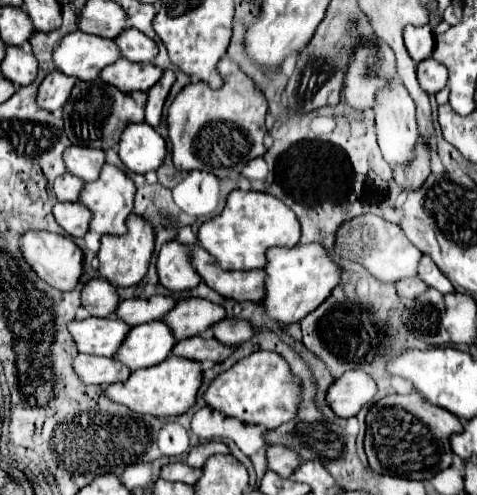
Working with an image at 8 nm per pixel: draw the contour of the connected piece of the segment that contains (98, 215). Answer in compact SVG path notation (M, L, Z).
M105 165L101 169L101 175L97 181L85 183L81 191L81 203L93 213L91 219L91 231L101 233L101 235L123 235L127 231L127 217L133 211L133 199L135 199L135 183L131 177L127 177L121 169L115 165Z

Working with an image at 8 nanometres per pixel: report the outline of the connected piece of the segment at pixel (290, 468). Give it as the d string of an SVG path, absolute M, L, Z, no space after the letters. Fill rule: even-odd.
M283 445L269 447L267 461L269 461L269 469L279 473L281 477L291 477L295 467L299 467L299 463L301 463L299 455L295 455L295 451L291 451L289 447L283 447Z

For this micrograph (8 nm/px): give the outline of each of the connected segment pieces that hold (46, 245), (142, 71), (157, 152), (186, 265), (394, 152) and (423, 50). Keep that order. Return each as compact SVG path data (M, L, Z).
M27 231L21 237L21 251L25 261L33 267L33 271L51 287L57 287L61 291L73 291L77 287L79 277L83 273L83 251L75 245L71 237L49 231Z
M119 59L117 63L101 71L101 79L105 83L111 83L127 93L149 91L159 81L161 75L163 75L163 69L155 67L153 63L133 63L127 59Z
M147 123L129 125L121 133L119 157L135 173L157 171L167 155L165 139Z
M179 239L165 243L157 257L157 273L163 287L181 293L197 287L201 281L195 271L191 271L191 259L187 259L187 247Z
M391 81L389 85L377 89L375 93L375 129L377 129L377 143L383 151L385 161L393 165L405 165L413 159L413 145L419 139L417 119L415 119L415 105L411 95L405 91L401 81Z
M407 25L403 29L403 37L405 37L405 47L415 63L431 57L433 47L435 47L435 37L433 37L431 25L423 25L423 27Z

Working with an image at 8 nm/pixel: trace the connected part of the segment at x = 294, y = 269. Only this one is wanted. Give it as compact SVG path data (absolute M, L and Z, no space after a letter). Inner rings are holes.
M305 243L295 247L271 247L267 251L267 279L265 289L267 295L263 299L265 311L271 319L281 325L297 323L311 311L315 311L339 285L341 267L327 255L325 247L319 243Z

